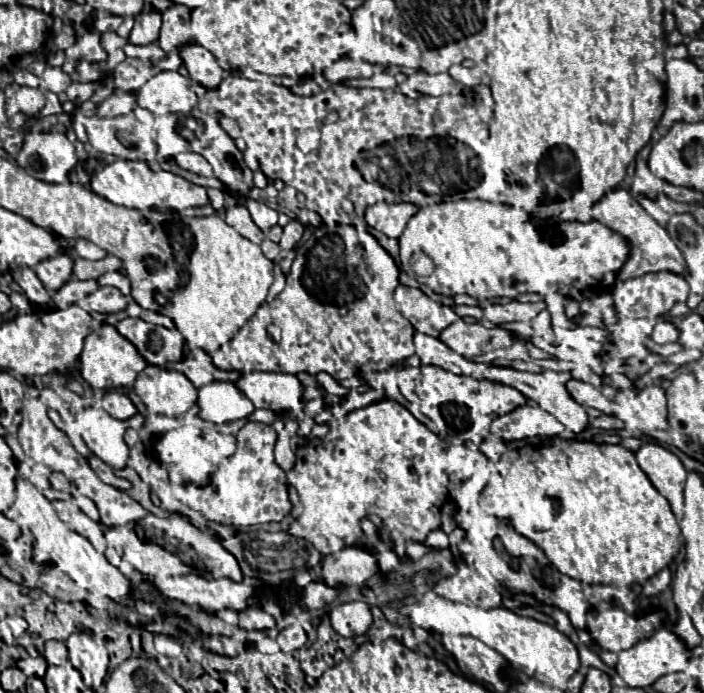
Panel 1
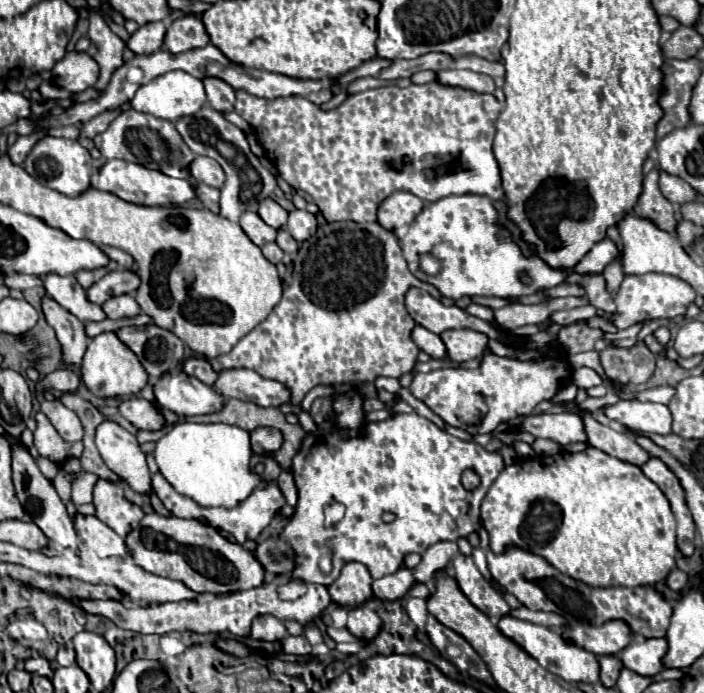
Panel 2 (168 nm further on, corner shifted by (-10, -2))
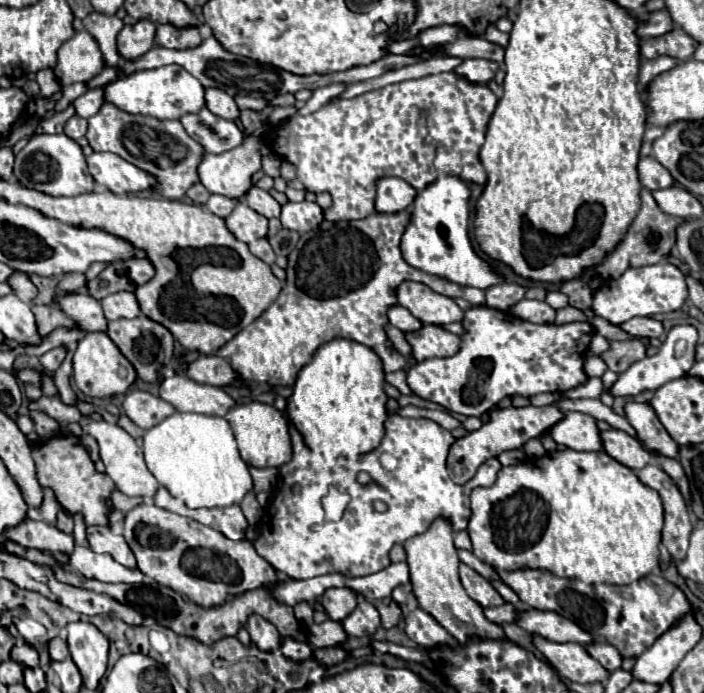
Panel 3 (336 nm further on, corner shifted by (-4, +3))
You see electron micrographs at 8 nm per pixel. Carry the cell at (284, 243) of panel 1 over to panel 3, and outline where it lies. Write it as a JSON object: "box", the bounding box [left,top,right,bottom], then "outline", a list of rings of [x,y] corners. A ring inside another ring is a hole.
{"box":[280,201,324,233],"outline":[[[300,201],[300,203],[286,203],[282,207],[280,215],[282,227],[298,231],[298,233],[308,233],[310,229],[318,227],[324,221],[324,211],[318,203],[312,201]]]}

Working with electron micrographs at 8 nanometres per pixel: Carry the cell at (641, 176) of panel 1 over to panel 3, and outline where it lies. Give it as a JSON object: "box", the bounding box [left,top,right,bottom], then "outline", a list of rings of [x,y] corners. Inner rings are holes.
{"box":[594,187,682,279],"outline":[[[642,187],[642,207],[630,225],[626,237],[620,241],[620,245],[604,259],[602,265],[594,269],[594,273],[602,275],[602,279],[618,279],[626,269],[630,267],[644,267],[644,265],[656,265],[670,257],[672,247],[676,245],[676,227],[682,223],[680,217],[672,217],[660,211],[654,197],[646,187]]]}

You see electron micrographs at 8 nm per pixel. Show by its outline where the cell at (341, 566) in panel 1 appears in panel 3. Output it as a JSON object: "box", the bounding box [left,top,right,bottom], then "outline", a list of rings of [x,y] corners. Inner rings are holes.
{"box":[320,589,356,621],"outline":[[[330,589],[324,591],[320,603],[332,621],[342,621],[356,607],[356,593],[352,589]]]}

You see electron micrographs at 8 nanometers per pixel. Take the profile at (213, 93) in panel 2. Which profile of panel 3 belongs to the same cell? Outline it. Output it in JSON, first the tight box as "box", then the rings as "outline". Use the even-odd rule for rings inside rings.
{"box":[206,89,240,121],"outline":[[[206,89],[206,107],[228,121],[236,121],[240,117],[240,109],[234,101],[234,97],[226,95],[226,91],[218,91],[218,89]]]}

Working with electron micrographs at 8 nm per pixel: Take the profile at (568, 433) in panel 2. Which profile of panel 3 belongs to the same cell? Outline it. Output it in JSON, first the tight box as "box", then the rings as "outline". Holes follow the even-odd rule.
{"box":[550,413,602,451],"outline":[[[566,413],[566,417],[550,429],[550,437],[558,445],[566,445],[574,451],[602,451],[602,437],[596,419],[584,413]]]}

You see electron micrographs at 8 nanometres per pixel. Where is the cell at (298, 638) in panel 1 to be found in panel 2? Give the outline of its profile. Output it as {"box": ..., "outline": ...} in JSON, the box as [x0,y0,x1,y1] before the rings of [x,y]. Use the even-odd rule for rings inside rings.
{"box":[282,636,312,656],"outline":[[[288,636],[282,640],[282,648],[286,654],[294,654],[294,656],[308,656],[312,652],[312,646],[308,644],[308,640],[304,636]]]}

